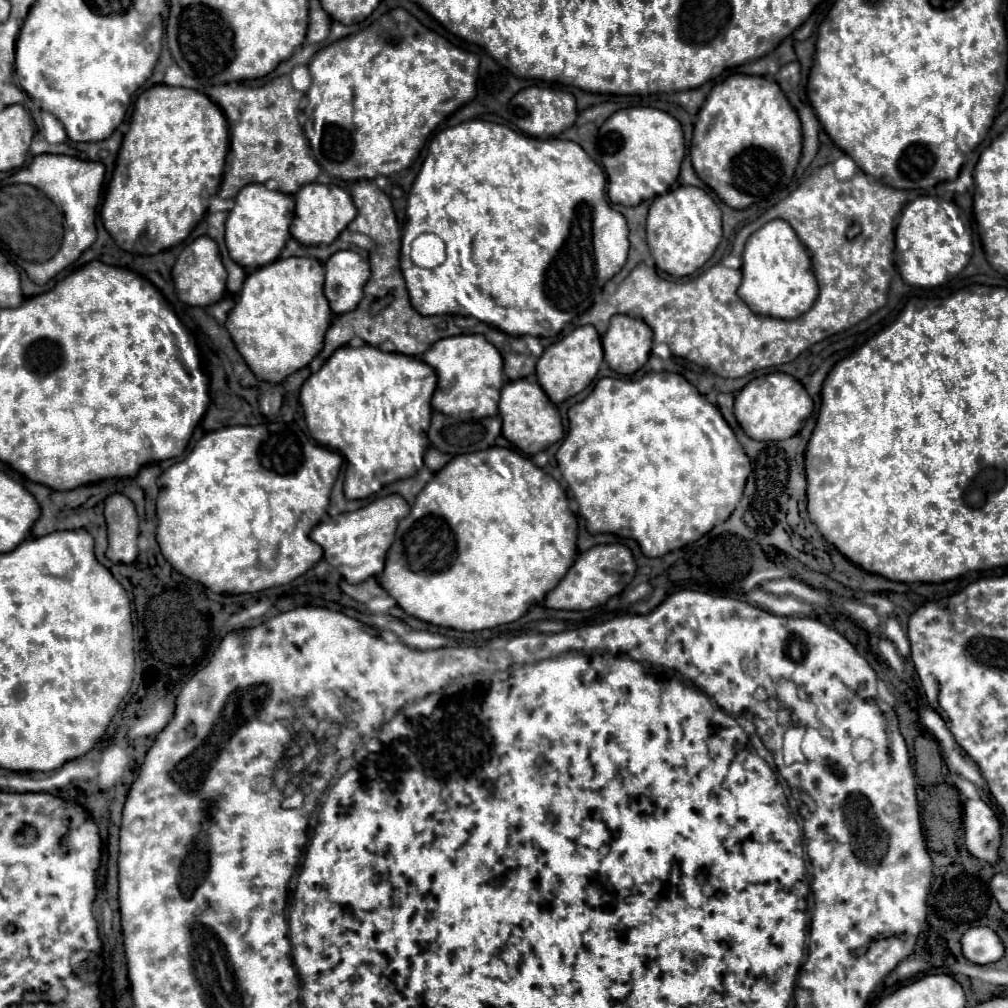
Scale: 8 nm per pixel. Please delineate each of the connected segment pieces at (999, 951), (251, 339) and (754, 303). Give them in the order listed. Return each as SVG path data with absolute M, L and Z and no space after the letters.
M971 927L963 937L961 937L961 947L963 955L977 963L977 965L987 965L995 963L1003 957L1005 947L999 935L989 929L989 927Z
M311 257L277 259L245 279L225 327L259 381L281 383L291 373L307 367L323 349L323 337L331 323L323 281L323 263Z
M773 219L759 227L747 239L741 259L743 283L739 285L737 295L747 303L747 307L755 315L773 319L797 319L803 313L807 313L815 303L819 287L811 271L811 259L787 221Z

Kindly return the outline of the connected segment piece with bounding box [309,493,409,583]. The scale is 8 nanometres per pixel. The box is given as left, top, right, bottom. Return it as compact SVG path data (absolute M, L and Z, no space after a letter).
M387 495L371 501L369 505L351 511L341 513L337 517L331 517L325 523L315 525L311 531L311 539L323 547L323 559L343 575L349 583L361 583L373 575L379 575L383 571L387 549L391 547L391 541L395 539L395 529L403 517L407 517L409 505L401 495Z

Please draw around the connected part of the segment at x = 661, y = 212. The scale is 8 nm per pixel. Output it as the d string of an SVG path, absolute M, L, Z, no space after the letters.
M679 185L655 197L649 207L645 227L647 245L655 265L673 277L685 277L703 267L715 253L721 241L721 209L703 189Z

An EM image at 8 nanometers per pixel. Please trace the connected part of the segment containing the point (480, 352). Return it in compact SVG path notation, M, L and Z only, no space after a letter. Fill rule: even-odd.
M455 335L435 341L423 361L437 373L437 389L431 407L439 413L459 419L483 419L497 415L499 393L503 387L503 359L499 351L483 335Z

